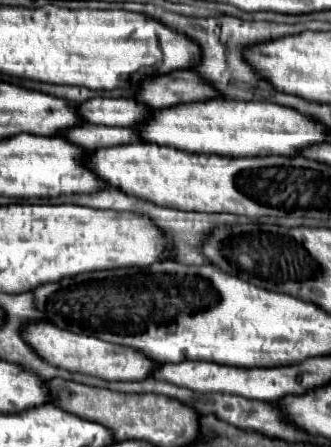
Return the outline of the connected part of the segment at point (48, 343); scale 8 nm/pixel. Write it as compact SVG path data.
M40 321L40 323L26 327L22 331L22 337L38 355L42 355L52 365L68 369L68 371L78 371L78 373L102 377L108 381L148 379L160 367L158 361L146 359L146 355L142 355L142 351L134 351L132 347L118 347L114 343L94 339L92 335L78 335L78 333L60 329L58 325L54 325L50 321Z

